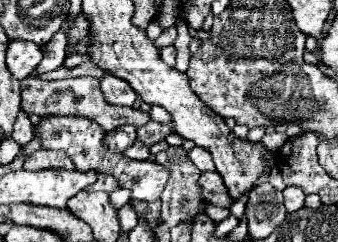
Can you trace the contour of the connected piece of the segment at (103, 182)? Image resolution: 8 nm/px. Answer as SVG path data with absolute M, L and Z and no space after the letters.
M99 174L95 186L89 186L91 190L103 190L103 192L113 192L113 190L119 190L119 182L113 178L113 176L107 176L107 174Z

